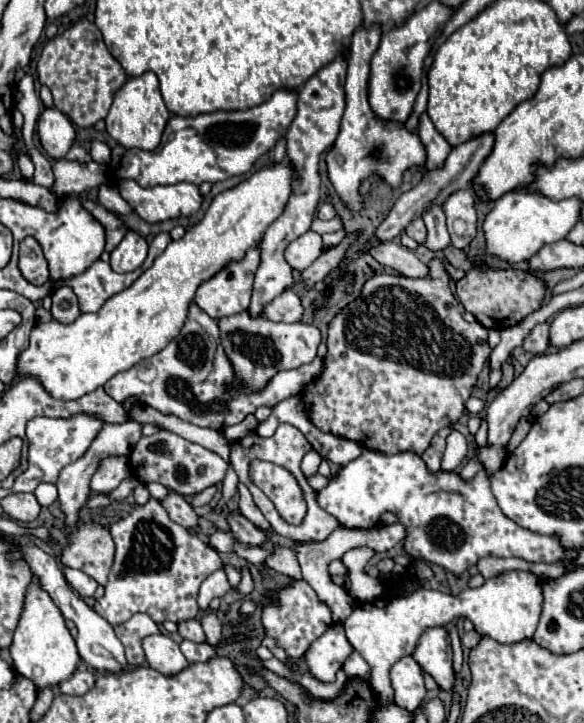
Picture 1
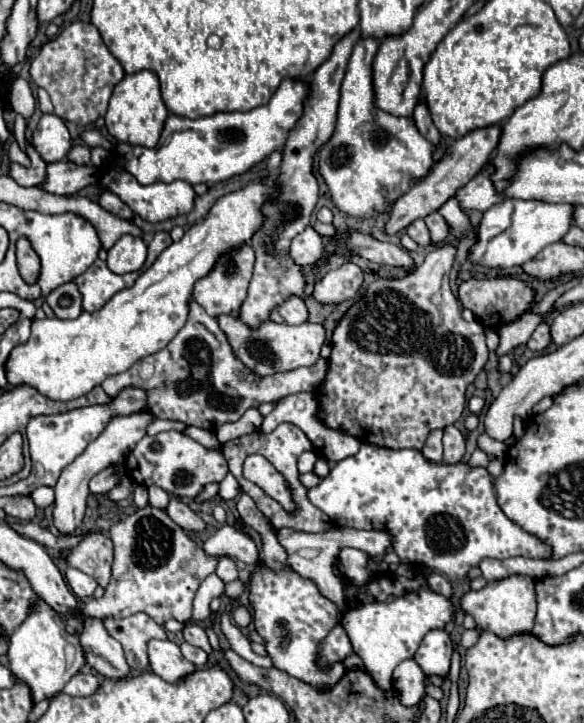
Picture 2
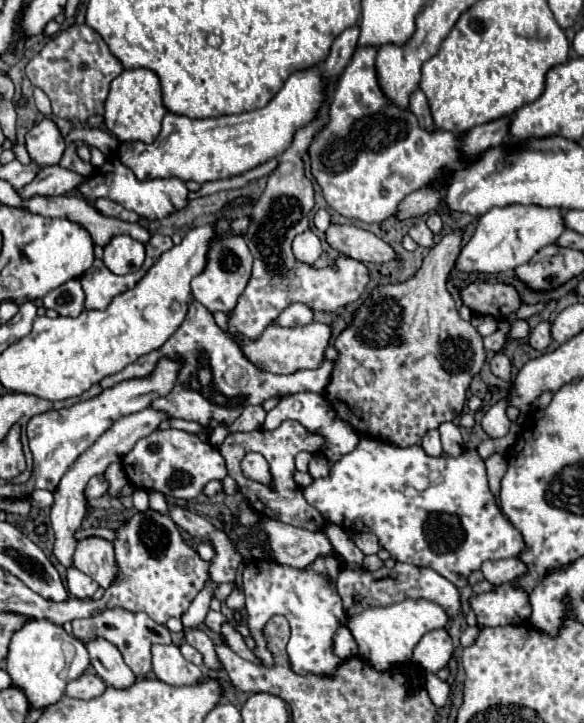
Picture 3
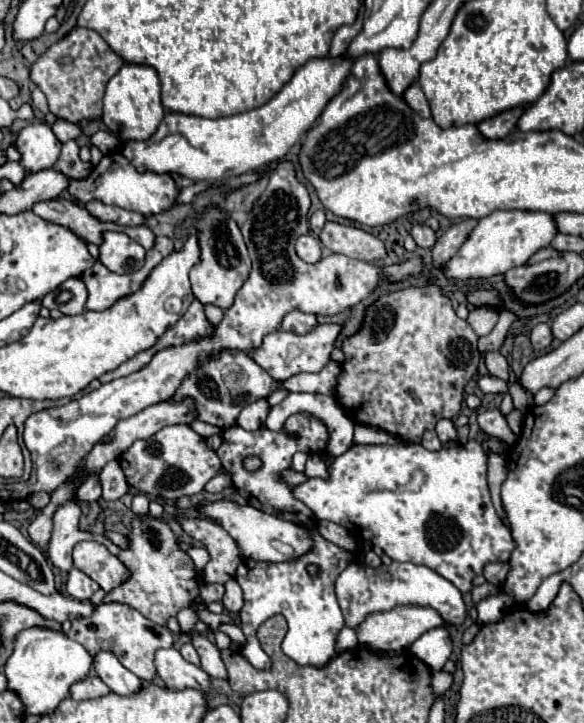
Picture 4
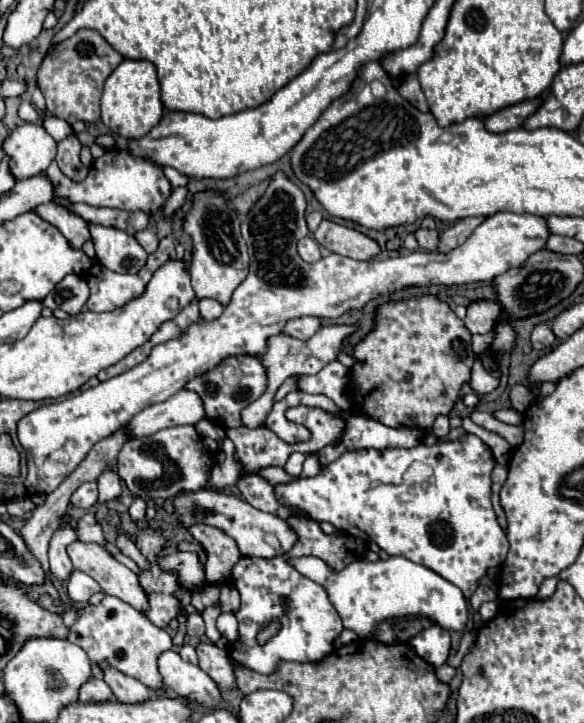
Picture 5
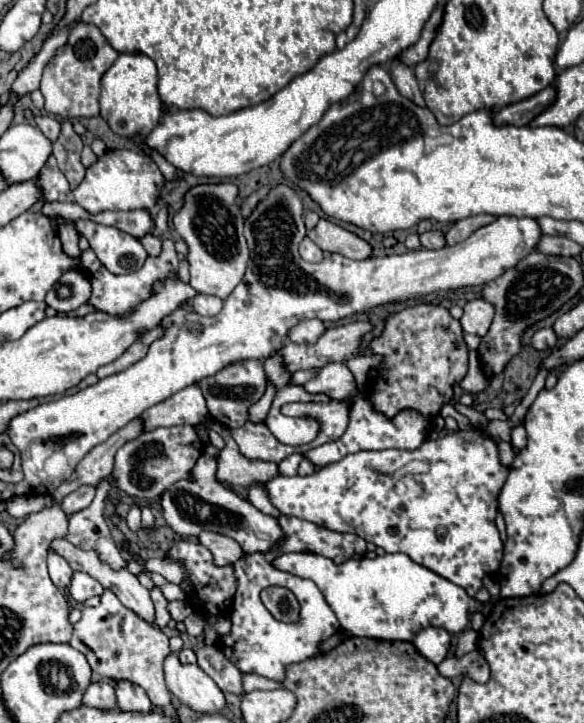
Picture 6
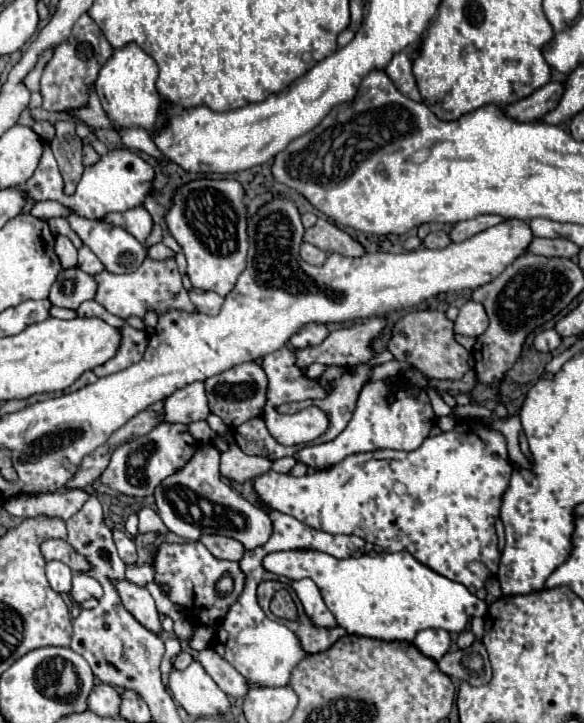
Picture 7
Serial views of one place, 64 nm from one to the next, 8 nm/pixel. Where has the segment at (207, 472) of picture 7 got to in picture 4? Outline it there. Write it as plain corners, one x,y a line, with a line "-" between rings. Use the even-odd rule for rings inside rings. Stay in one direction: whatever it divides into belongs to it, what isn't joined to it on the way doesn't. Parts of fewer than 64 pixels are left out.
206,502
202,508
202,514
210,520
218,522
240,546
244,558
252,560
264,560
264,562
288,562
296,560
304,554
308,554
314,546
314,538
308,530
302,526
296,526
292,522
282,522
280,518
274,518
270,514
262,514
260,510
254,510
252,506
238,506
234,502

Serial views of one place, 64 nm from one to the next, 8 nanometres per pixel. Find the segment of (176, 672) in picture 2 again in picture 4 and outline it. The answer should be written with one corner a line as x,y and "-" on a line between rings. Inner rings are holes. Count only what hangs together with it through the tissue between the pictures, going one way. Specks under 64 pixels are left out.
176,648
156,650
156,672
162,678
162,682
174,690
210,690
210,676
202,668
186,662

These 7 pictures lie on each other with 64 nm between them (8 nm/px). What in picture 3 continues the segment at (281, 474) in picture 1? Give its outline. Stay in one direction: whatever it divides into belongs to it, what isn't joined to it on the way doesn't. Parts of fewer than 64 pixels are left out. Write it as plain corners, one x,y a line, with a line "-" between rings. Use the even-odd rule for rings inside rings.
250,452
250,454
244,456
242,472
244,472
246,478
256,480
256,482
266,484
266,486
272,486
272,482
274,482
266,458
262,458
262,454
258,454
258,452

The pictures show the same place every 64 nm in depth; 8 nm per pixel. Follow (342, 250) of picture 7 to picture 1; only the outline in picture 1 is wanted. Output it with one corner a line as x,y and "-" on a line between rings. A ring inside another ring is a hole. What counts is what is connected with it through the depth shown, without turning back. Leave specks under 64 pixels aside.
382,242
378,246
372,246
370,254
380,264
394,268
408,278
428,278
428,274
430,274
428,264
420,262
412,250
408,250
402,244
396,244
396,242
390,242
390,244

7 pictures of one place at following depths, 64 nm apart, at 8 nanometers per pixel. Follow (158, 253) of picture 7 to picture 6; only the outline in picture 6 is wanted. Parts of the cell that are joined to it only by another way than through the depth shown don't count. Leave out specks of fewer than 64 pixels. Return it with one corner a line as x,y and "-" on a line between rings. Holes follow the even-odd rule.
146,234
146,236
142,236
142,238
140,238
140,242
142,242
142,246
146,248
146,252
148,252
150,256
158,254
158,250
162,248
162,240
160,240
160,238
156,238
154,234

